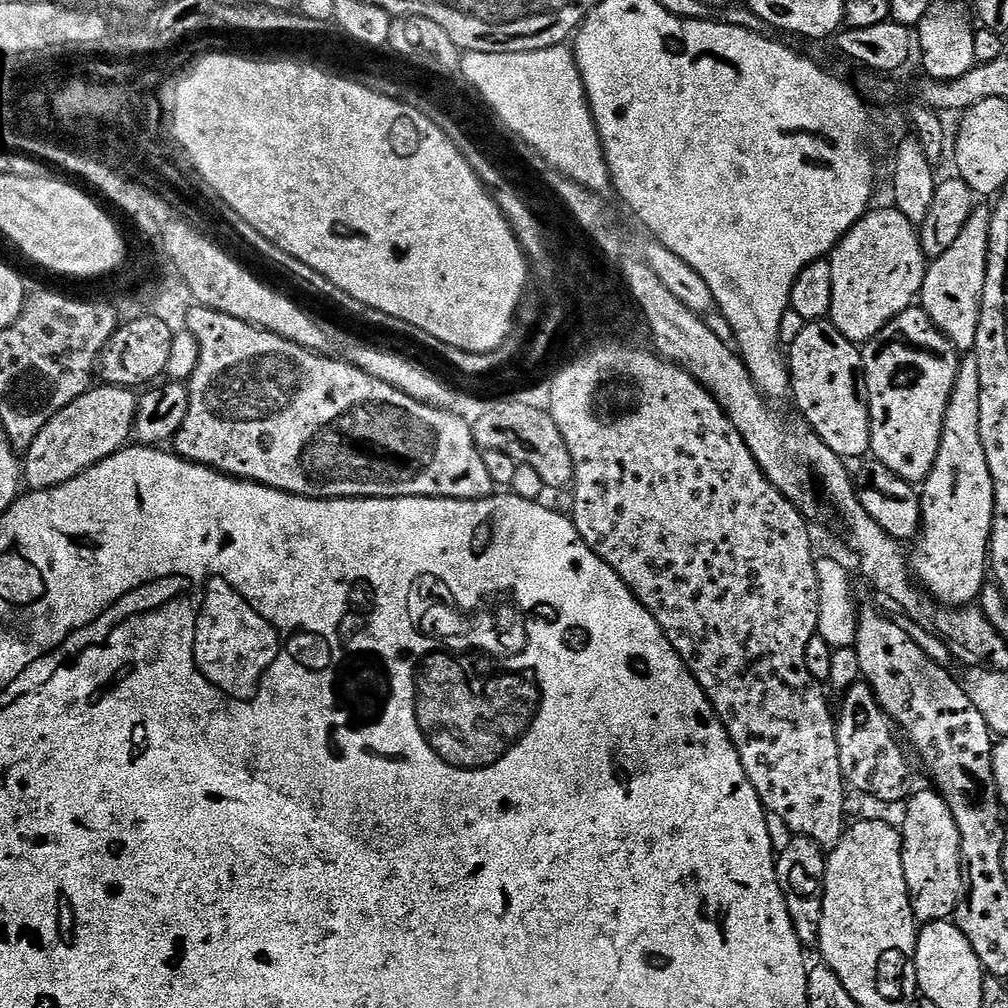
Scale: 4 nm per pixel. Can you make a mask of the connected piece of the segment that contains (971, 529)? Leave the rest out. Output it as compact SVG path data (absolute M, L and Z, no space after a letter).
M968 354L961 359L954 388L946 406L938 458L928 477L922 481L920 531L914 540L916 549L913 552L911 549L910 552L910 571L913 577L919 581L929 596L945 606L971 605L979 601L980 594L984 591L986 573L990 568L988 541L992 538L995 497L994 482L990 478L990 466L986 462L986 450L982 450L978 358L975 354Z

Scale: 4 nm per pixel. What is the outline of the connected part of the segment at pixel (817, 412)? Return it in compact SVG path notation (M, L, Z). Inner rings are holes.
M827 319L814 320L805 323L802 334L794 338L794 342L786 352L786 363L790 373L791 399L796 399L801 412L799 415L807 421L809 427L820 436L822 442L834 454L838 454L846 462L853 462L852 460L856 459L859 461L867 457L872 443L870 442L868 398L864 387L864 357L861 349L849 342Z

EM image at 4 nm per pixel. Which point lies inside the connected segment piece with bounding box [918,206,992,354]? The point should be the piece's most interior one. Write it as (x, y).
(953, 287)

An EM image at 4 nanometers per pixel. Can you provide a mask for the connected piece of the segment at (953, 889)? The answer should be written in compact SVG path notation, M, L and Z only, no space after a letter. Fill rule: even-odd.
M917 789L905 803L904 818L900 821L903 838L903 869L906 871L906 884L911 908L919 923L932 923L951 919L963 897L963 872L961 870L961 835L954 821L953 811L943 796L935 789Z

